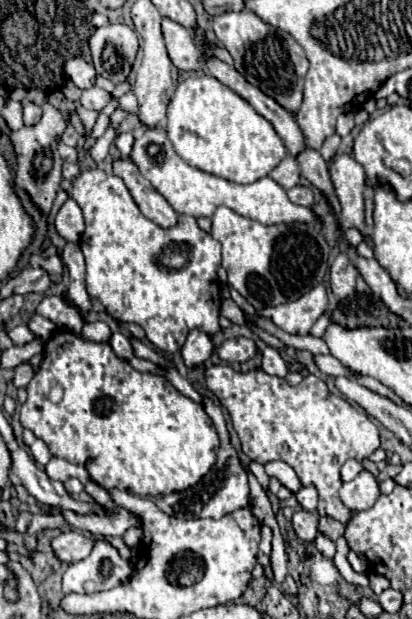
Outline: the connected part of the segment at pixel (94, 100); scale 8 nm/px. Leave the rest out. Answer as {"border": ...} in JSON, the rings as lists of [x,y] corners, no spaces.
{"border":[[[92,86],[92,88],[88,88],[88,90],[84,90],[84,94],[82,94],[82,98],[80,98],[80,104],[84,106],[84,108],[88,108],[88,110],[102,110],[108,102],[110,102],[110,94],[106,92],[106,90],[102,90],[102,88],[98,88],[98,86]]]}

